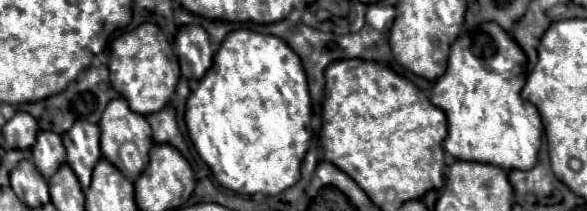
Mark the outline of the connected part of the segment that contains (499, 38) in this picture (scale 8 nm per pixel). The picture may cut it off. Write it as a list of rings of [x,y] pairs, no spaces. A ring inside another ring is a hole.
[[[495,23],[483,25],[481,31],[463,33],[449,53],[449,65],[443,77],[437,79],[432,90],[431,103],[445,111],[449,121],[449,135],[443,143],[445,151],[455,159],[491,163],[505,171],[511,169],[531,169],[537,163],[537,151],[541,145],[541,117],[537,109],[521,99],[521,89],[525,85],[525,63],[527,57],[521,47]]]

